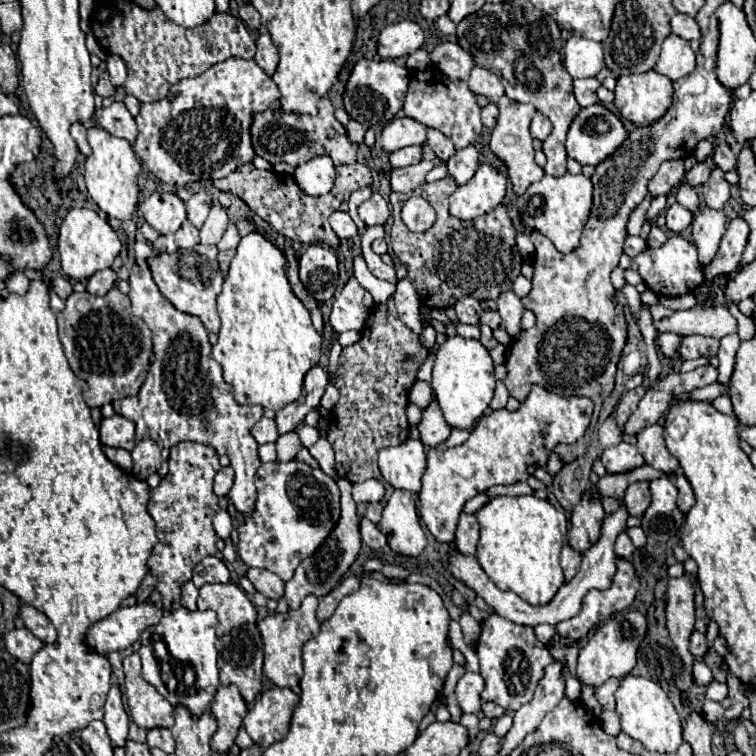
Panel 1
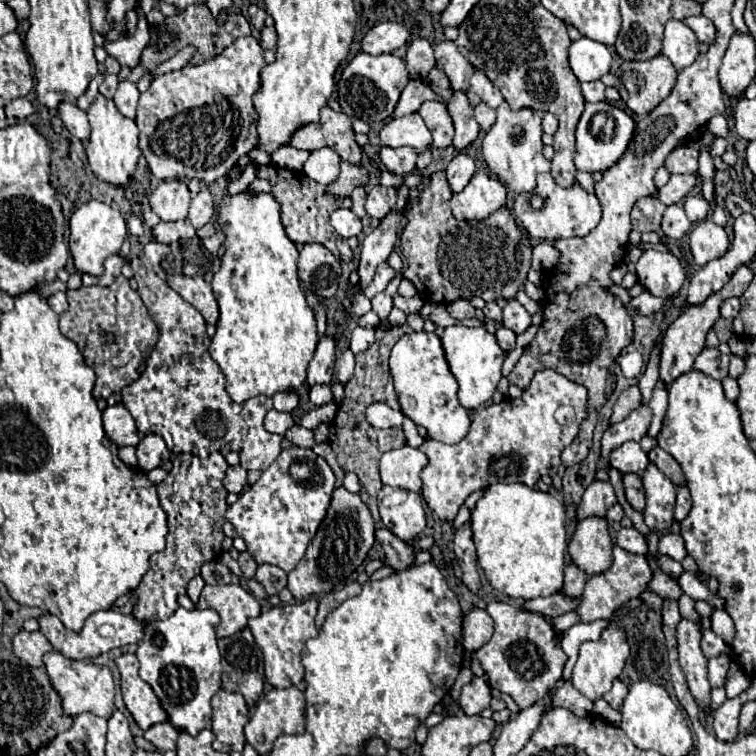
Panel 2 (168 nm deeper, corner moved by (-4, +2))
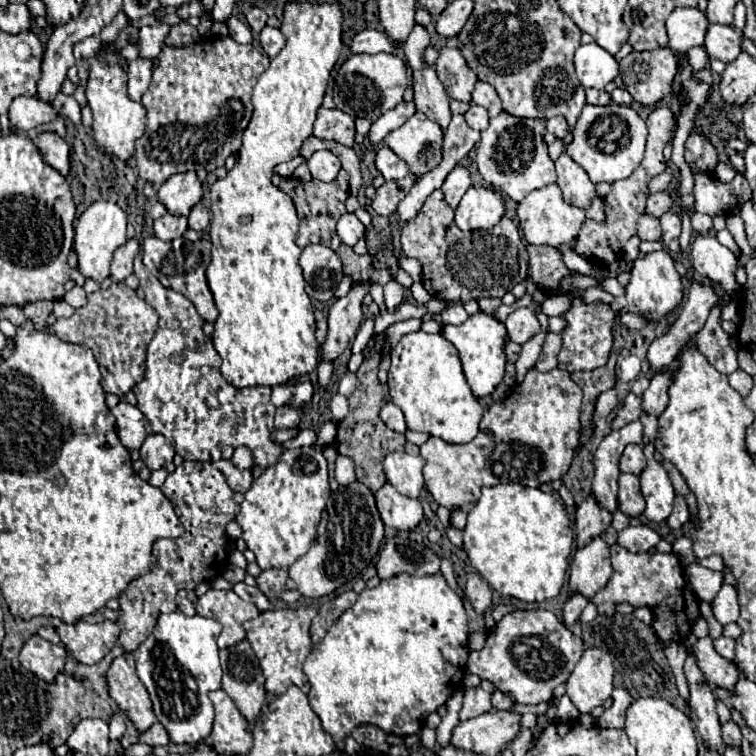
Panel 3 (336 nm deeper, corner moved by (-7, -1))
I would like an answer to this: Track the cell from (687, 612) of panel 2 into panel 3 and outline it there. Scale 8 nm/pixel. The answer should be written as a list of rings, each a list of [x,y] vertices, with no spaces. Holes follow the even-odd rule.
[[[709,635],[697,641],[695,655],[697,655],[697,663],[699,663],[701,671],[705,673],[707,681],[713,687],[723,687],[723,689],[735,691],[735,685],[739,681],[739,671],[733,661],[727,661],[715,653],[713,639]]]

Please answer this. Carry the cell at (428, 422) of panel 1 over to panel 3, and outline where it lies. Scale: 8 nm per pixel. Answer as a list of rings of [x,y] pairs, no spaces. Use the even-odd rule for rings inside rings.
[[[415,331],[403,335],[401,341],[391,351],[391,369],[389,369],[387,385],[389,385],[391,401],[403,411],[407,427],[411,431],[423,431],[447,443],[469,443],[479,433],[479,421],[483,409],[479,401],[473,397],[471,389],[467,387],[455,347],[441,333],[431,335],[425,331]]]

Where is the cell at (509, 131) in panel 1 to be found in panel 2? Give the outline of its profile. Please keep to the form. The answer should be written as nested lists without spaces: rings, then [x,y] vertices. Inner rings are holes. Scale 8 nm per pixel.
[[[502,102],[496,108],[494,126],[482,140],[482,158],[486,160],[488,168],[516,194],[532,192],[536,188],[536,176],[540,172],[550,172],[550,162],[542,156],[542,116],[544,112],[530,108],[512,110],[506,102]]]

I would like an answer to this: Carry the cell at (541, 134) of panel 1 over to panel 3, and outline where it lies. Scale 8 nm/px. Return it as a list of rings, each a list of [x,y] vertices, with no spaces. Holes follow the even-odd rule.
[[[551,117],[547,119],[547,131],[551,131],[555,137],[563,139],[563,135],[567,133],[567,123],[563,117]]]

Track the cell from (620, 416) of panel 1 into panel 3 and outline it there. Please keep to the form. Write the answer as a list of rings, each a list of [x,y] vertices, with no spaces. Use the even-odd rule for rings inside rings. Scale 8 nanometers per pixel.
[[[629,393],[625,399],[623,399],[623,403],[621,403],[621,407],[619,407],[619,411],[617,411],[617,417],[613,419],[613,423],[611,423],[611,427],[613,429],[619,429],[619,427],[623,427],[623,425],[627,425],[627,423],[631,423],[631,421],[635,421],[635,419],[639,419],[639,415],[641,415],[641,397],[637,397],[635,393]]]

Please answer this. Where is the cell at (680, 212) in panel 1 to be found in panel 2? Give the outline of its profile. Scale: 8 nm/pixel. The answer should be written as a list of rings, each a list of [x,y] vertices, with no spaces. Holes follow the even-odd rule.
[[[680,204],[666,206],[664,218],[662,218],[662,232],[670,240],[680,240],[684,238],[692,228],[692,222],[686,218],[684,208]]]

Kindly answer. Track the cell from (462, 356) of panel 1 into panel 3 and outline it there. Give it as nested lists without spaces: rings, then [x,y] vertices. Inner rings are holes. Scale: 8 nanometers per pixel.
[[[479,311],[477,315],[471,315],[463,325],[445,325],[443,327],[443,335],[447,341],[451,341],[455,345],[455,349],[459,351],[459,359],[463,365],[463,373],[465,379],[473,391],[473,395],[477,399],[491,395],[495,391],[495,387],[503,381],[505,375],[505,343],[507,343],[507,331],[505,325],[499,323],[493,315],[487,315],[483,311]]]

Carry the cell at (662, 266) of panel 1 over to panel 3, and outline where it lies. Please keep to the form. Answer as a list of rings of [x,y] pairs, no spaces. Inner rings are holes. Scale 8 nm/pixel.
[[[657,251],[647,253],[641,259],[635,259],[635,265],[631,269],[631,281],[625,287],[625,297],[627,297],[627,311],[647,313],[653,321],[659,321],[667,313],[671,313],[683,299],[681,277],[673,265],[671,255],[667,251]]]

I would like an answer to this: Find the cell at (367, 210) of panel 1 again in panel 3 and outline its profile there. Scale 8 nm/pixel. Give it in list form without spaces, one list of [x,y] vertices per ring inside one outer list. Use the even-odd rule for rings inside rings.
[[[407,175],[405,179],[399,179],[399,181],[387,181],[383,187],[377,189],[375,199],[371,201],[373,211],[377,215],[395,213],[395,207],[407,195],[407,191],[413,187],[413,183],[415,183],[415,175]]]

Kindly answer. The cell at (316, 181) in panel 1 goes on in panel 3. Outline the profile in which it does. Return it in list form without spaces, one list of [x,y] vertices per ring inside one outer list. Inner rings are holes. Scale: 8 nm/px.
[[[315,151],[315,155],[307,161],[307,165],[311,169],[311,175],[325,183],[333,181],[341,169],[339,159],[331,151]]]

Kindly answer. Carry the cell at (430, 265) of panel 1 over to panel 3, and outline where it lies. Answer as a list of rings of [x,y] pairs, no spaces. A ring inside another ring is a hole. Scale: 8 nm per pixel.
[[[435,189],[423,211],[401,231],[401,247],[407,257],[413,257],[423,267],[423,287],[435,299],[467,303],[481,297],[503,297],[517,283],[527,279],[529,257],[519,227],[503,217],[495,227],[485,231],[461,231],[453,223],[453,209],[447,205],[441,189]],[[523,259],[523,269],[519,265]]]

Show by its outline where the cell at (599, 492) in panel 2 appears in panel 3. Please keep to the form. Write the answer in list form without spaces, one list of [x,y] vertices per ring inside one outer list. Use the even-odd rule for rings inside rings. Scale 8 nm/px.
[[[589,495],[577,507],[577,517],[575,517],[575,525],[577,525],[577,545],[583,547],[593,537],[603,535],[605,529],[611,525],[611,517],[613,517],[613,513],[609,513],[605,507],[601,507],[597,503],[597,499],[593,495]]]

